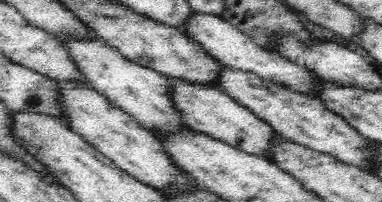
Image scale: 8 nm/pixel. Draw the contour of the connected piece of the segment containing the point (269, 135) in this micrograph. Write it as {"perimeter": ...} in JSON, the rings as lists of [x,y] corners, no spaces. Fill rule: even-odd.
{"perimeter":[[[171,80],[171,91],[175,108],[190,129],[210,138],[238,148],[244,153],[266,158],[273,158],[273,147],[279,144],[280,135],[263,118],[252,113],[250,109],[240,105],[235,99],[225,94],[219,87],[192,84],[182,80]]]}

